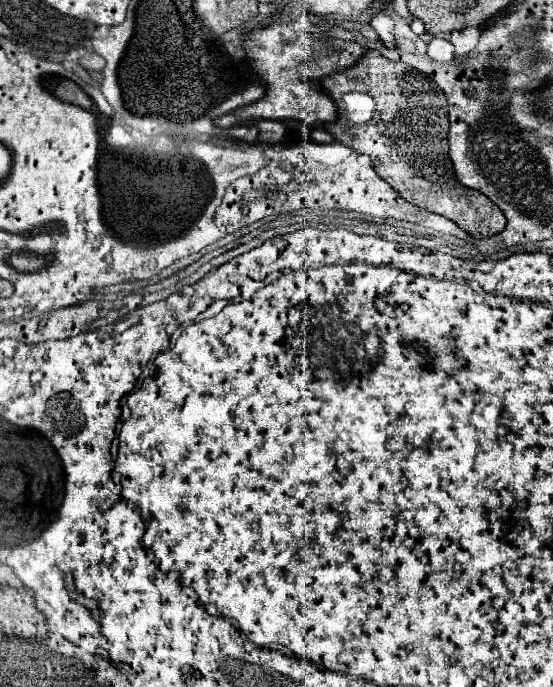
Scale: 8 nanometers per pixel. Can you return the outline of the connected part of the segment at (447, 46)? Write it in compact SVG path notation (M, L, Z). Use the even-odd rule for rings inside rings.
M434 38L430 44L428 44L428 58L432 60L440 60L440 62L448 62L454 58L454 46L446 40L440 40L440 38Z

